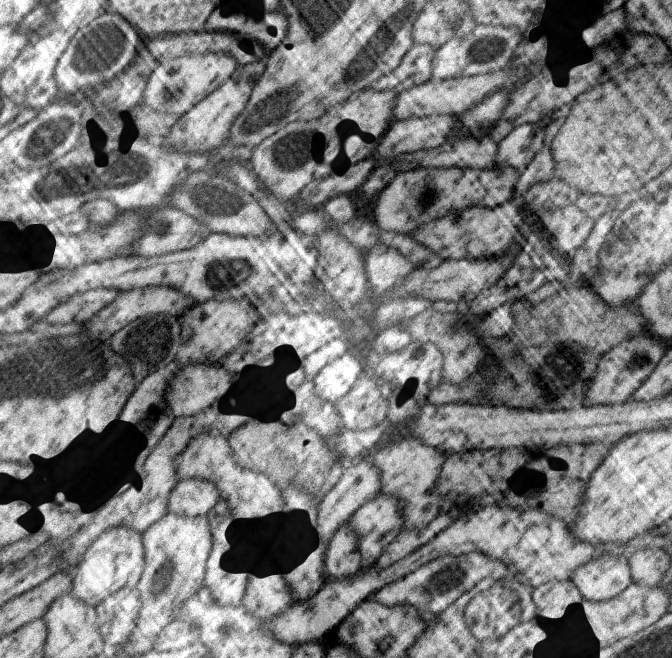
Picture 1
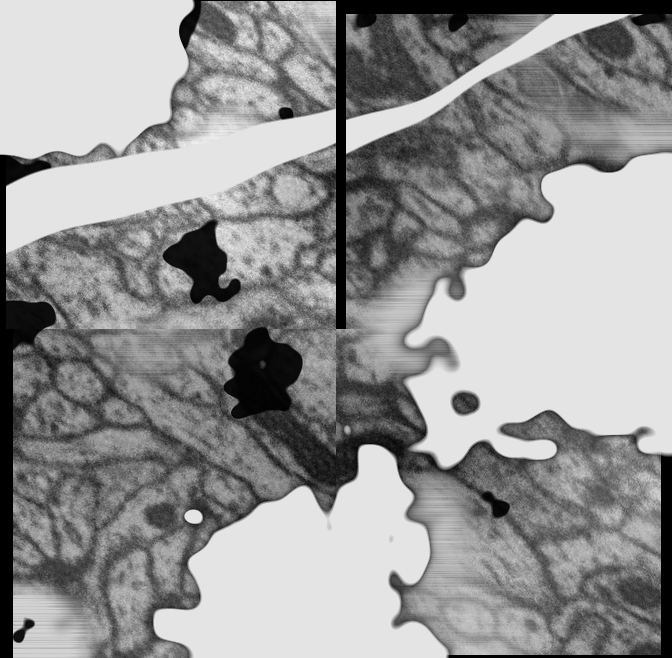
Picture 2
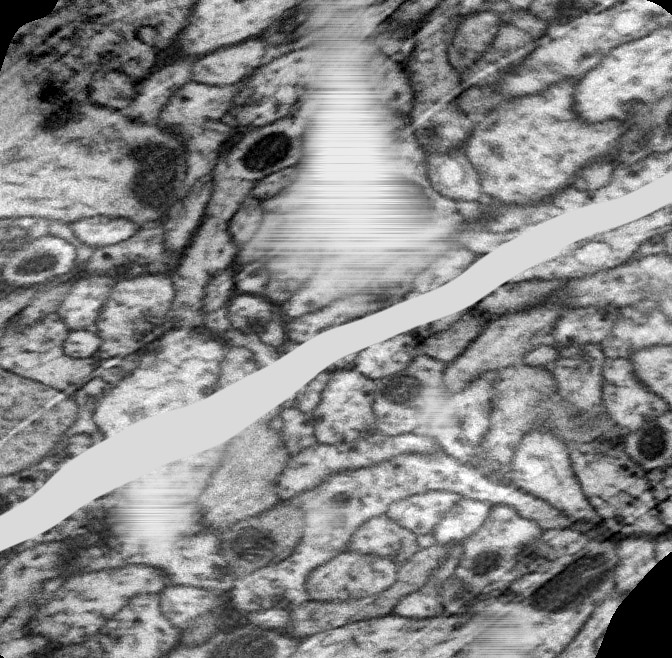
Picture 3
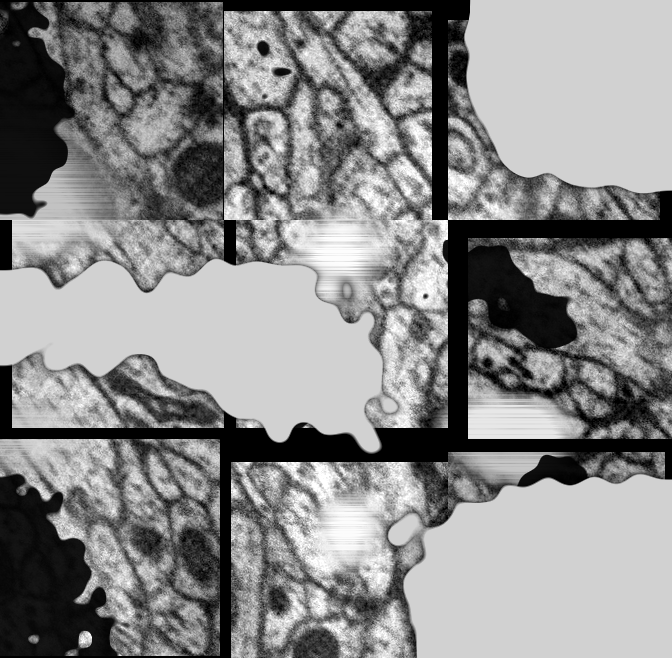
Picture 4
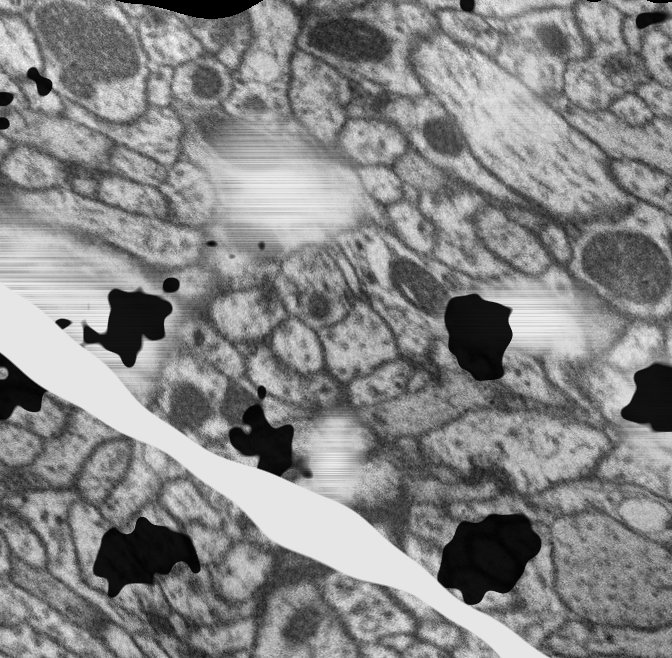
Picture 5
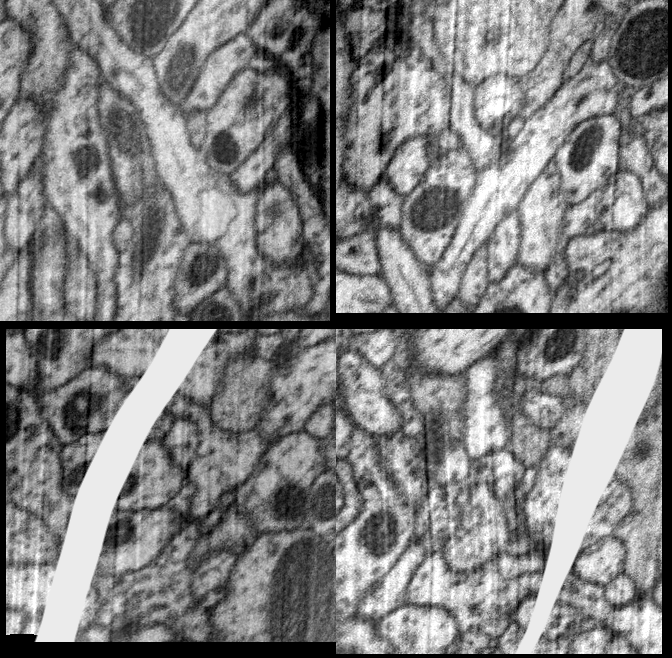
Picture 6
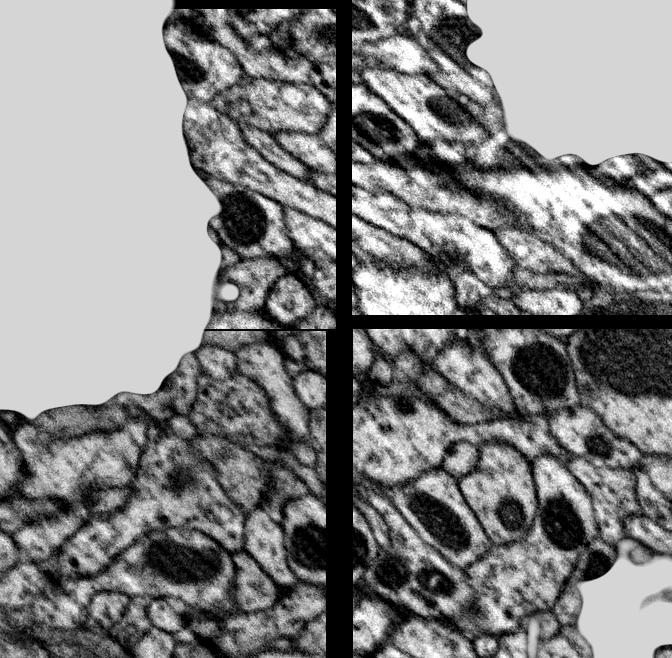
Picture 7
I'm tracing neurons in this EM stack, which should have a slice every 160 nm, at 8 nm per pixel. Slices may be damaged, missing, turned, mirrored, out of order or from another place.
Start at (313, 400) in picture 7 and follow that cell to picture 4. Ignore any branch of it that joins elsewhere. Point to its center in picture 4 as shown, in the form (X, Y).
(298, 230)

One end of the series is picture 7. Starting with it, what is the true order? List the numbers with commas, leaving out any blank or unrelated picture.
7, 6, 1, 2, 3, 5, 4

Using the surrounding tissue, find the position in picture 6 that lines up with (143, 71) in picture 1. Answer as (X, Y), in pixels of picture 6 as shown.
(250, 169)

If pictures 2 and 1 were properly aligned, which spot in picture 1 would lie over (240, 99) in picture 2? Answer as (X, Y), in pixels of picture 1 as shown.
(456, 133)

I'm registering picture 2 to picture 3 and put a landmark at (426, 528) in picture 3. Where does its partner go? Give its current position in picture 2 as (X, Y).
(631, 509)

